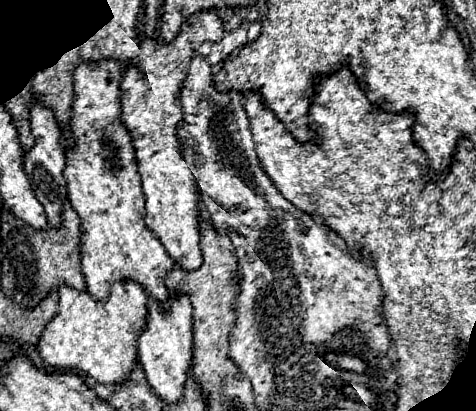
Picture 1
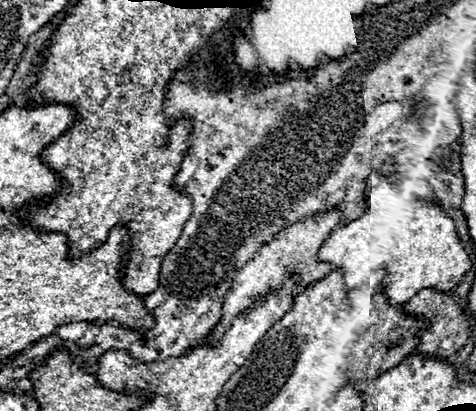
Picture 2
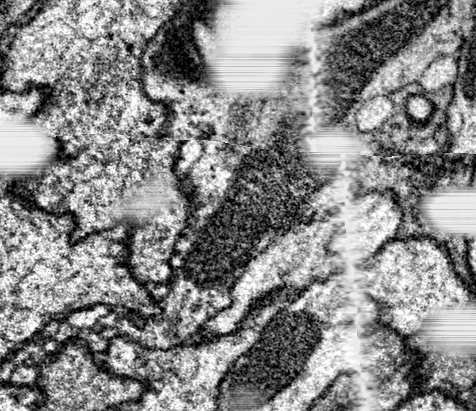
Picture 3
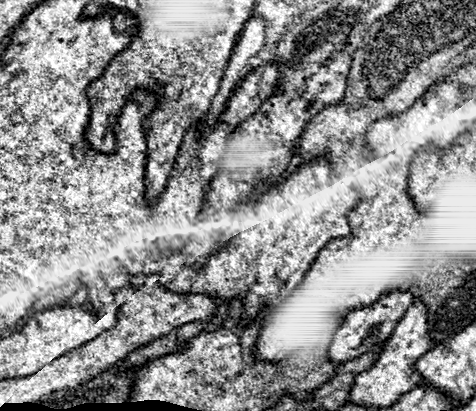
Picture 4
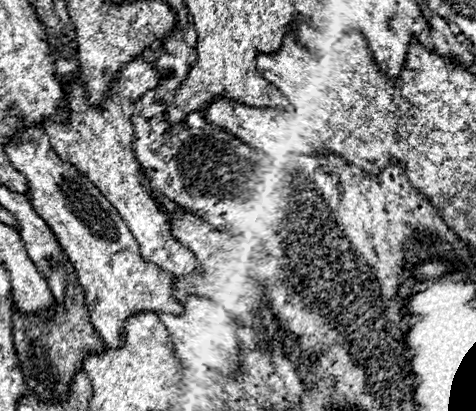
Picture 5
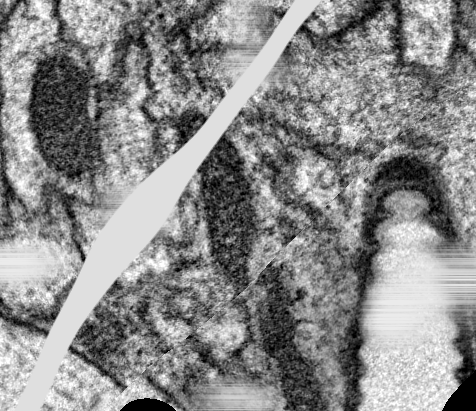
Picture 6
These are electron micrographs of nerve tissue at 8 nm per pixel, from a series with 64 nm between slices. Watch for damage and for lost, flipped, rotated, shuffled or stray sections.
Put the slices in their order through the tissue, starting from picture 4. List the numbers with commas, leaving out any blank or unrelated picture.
4, 1, 5, 2, 3, 6

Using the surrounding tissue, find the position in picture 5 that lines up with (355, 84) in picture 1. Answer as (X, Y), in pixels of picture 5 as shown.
(306, 58)

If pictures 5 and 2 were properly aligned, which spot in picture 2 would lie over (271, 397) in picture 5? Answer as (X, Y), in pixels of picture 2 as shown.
(415, 126)

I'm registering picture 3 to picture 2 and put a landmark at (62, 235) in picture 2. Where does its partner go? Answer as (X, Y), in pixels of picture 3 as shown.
(75, 212)

